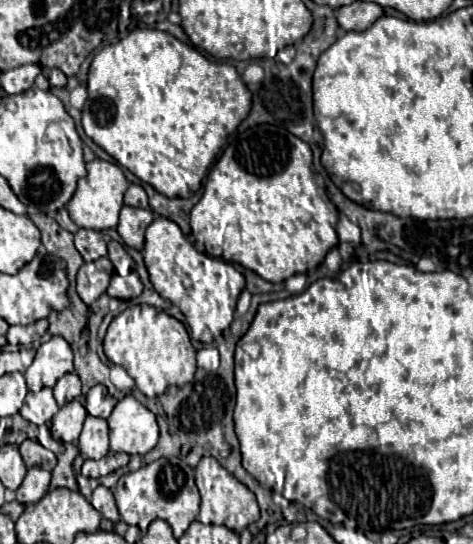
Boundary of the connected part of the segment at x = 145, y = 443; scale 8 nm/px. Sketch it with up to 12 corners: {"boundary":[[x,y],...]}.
{"boundary":[[132,395],[108,417],[110,449],[146,455],[158,423]]}

